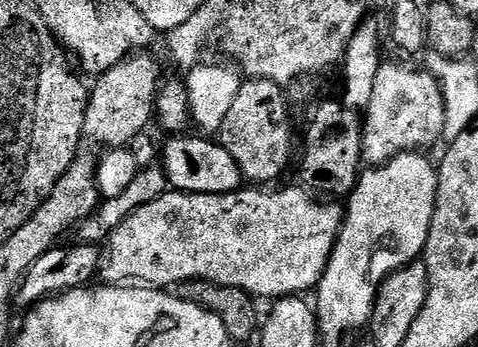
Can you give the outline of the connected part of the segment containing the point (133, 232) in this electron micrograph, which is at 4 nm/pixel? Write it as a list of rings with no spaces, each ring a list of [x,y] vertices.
[[[248,186],[239,192],[231,192],[230,194],[194,194],[193,192],[178,192],[175,190],[166,191],[162,194],[162,198],[154,198],[154,202],[134,210],[134,214],[130,214],[126,218],[126,222],[122,222],[122,226],[118,226],[108,237],[106,251],[102,256],[102,267],[98,272],[99,279],[104,279],[101,281],[108,286],[124,286],[129,282],[135,282],[140,286],[151,286],[161,290],[171,289],[173,286],[187,280],[205,280],[218,286],[230,286],[243,292],[249,292],[253,298],[261,298],[260,296],[283,298],[305,294],[304,292],[308,291],[308,293],[311,293],[319,285],[322,274],[326,270],[328,259],[334,250],[336,239],[340,233],[340,227],[344,225],[345,209],[341,205],[339,208],[336,205],[339,203],[336,202],[321,202],[314,198],[313,193],[307,187],[299,187],[284,188],[281,192],[268,192],[272,190],[261,190],[256,186]]]

